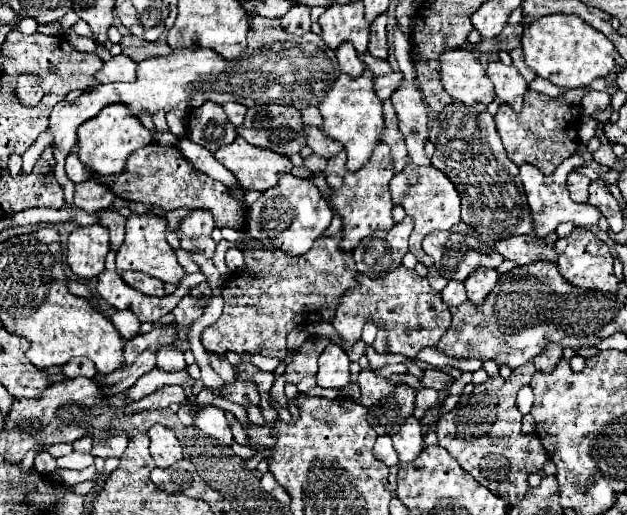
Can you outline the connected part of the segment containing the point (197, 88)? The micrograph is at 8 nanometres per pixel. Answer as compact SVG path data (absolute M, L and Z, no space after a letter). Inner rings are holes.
M255 16L251 18L251 28L249 28L249 44L247 50L243 52L241 58L235 58L231 62L225 62L223 58L217 58L217 54L213 54L213 50L173 50L169 56L155 56L155 58L147 58L143 62L137 64L137 80L135 82L117 82L117 84L101 84L95 88L85 90L75 102L59 102L53 112L51 112L51 122L49 128L55 134L55 142L53 148L59 150L71 150L73 144L77 142L77 128L91 120L93 116L97 116L105 106L109 104L125 104L129 106L133 116L141 116L143 112L149 112L151 116L155 112L169 112L169 110L187 110L187 108L197 108L207 100L213 100L217 104L225 104L225 102L239 102L247 108L253 106L261 106L261 104L269 104L269 102L281 102L287 106L295 106L295 108L305 108L305 106L317 106L317 102L321 102L321 98L325 96L325 90L329 84L333 84L339 78L339 66L337 66L337 58L335 52L329 50L323 42L321 36L309 32L305 38L293 38L291 34L287 34L281 26L281 22L277 18L263 18L263 16Z

